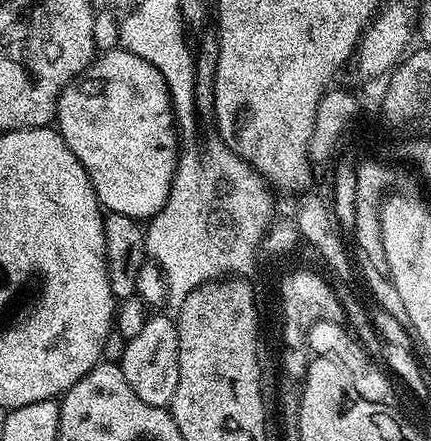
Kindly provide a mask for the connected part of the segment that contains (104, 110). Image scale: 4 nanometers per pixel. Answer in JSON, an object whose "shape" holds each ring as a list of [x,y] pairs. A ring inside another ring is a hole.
{"shape":[[[114,48],[109,50],[108,53],[100,52],[95,60],[70,85],[63,88],[63,94],[59,96],[59,108],[57,110],[57,131],[65,139],[69,151],[73,151],[73,155],[77,155],[81,167],[85,167],[91,185],[95,189],[95,196],[98,197],[99,204],[104,210],[129,215],[136,219],[150,219],[163,210],[167,196],[170,195],[171,180],[174,177],[175,167],[181,156],[181,148],[179,149],[181,145],[177,140],[175,115],[171,104],[171,92],[167,89],[167,81],[159,74],[157,67],[145,63],[145,59],[133,55],[128,49]]]}

